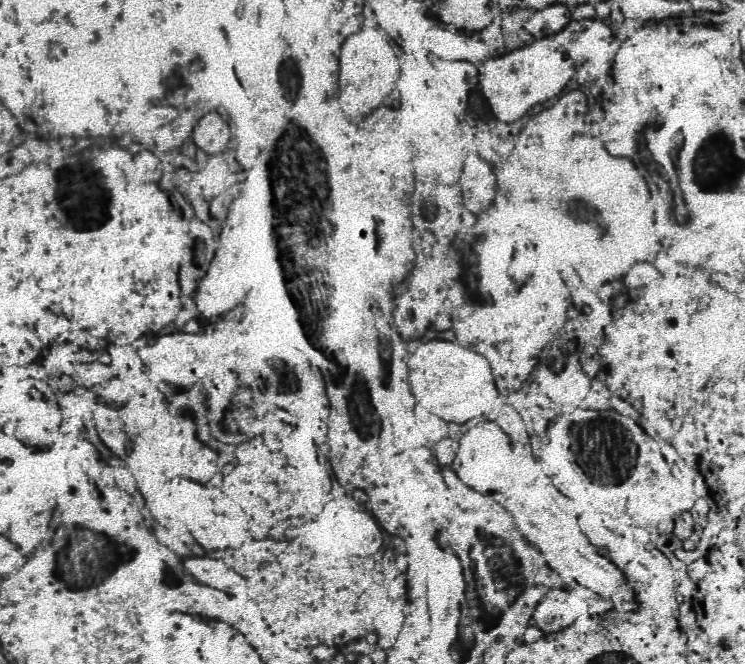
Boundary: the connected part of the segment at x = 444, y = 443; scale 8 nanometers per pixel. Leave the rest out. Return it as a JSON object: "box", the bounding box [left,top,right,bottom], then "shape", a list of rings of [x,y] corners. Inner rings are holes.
{"box":[434,438,458,468],"shape":[[[442,438],[440,442],[434,444],[434,456],[436,456],[436,460],[438,460],[438,464],[440,464],[442,468],[452,464],[456,452],[458,452],[458,440]]]}

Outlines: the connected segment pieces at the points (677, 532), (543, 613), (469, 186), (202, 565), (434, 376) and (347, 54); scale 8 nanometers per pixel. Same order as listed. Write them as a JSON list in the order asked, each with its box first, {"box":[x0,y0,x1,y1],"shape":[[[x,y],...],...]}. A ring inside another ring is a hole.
[{"box":[674,514,694,540],"shape":[[[680,514],[680,516],[676,518],[676,522],[674,522],[674,536],[678,536],[680,540],[684,540],[684,538],[690,536],[692,530],[694,530],[694,520],[692,520],[692,516],[690,516],[690,514]]]},{"box":[532,590,578,632],"shape":[[[550,590],[536,606],[532,622],[544,632],[562,632],[578,618],[576,598],[572,590]]]},{"box":[460,152,496,216],"shape":[[[474,152],[466,156],[464,172],[460,178],[460,190],[464,208],[474,216],[486,212],[492,206],[492,200],[496,198],[496,180],[492,168]]]},{"box":[184,556,246,596],"shape":[[[212,556],[188,558],[184,562],[184,568],[196,582],[204,586],[222,590],[230,596],[240,596],[246,592],[246,580],[238,572],[228,568],[222,560],[216,560]]]},{"box":[410,340,498,424],"shape":[[[430,340],[422,342],[410,358],[410,390],[416,396],[416,406],[440,416],[446,422],[464,424],[494,408],[498,390],[490,364],[476,352],[470,352],[454,342]]]},{"box":[338,26,398,118],"shape":[[[364,26],[352,36],[348,36],[338,54],[338,88],[340,88],[340,108],[346,118],[362,118],[378,108],[388,94],[394,90],[394,82],[398,78],[398,60],[378,32],[378,28]]]}]

